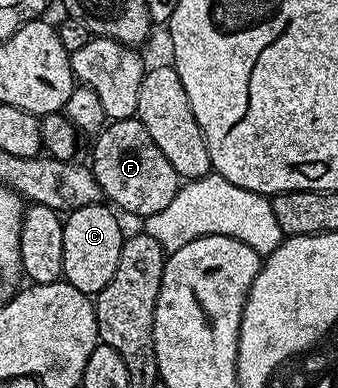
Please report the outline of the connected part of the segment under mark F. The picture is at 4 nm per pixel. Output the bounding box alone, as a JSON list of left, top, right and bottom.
[91,118,179,218]

